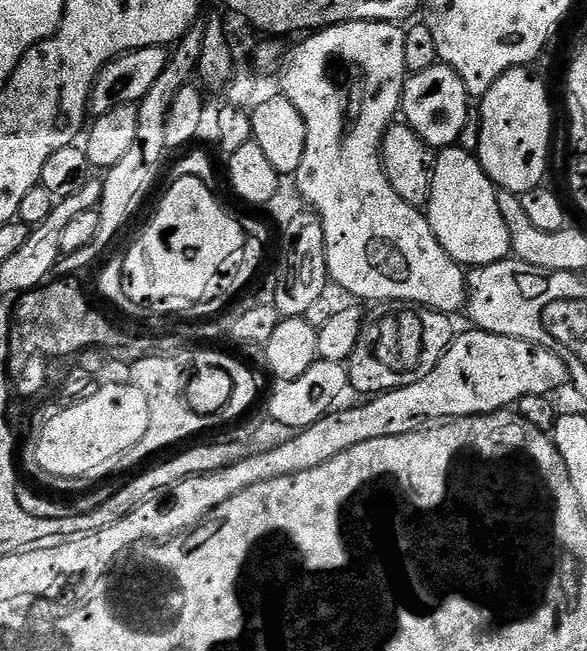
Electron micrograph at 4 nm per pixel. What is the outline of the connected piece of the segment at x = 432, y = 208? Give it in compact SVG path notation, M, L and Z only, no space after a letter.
M461 146L439 149L432 165L432 189L426 205L428 225L442 250L461 266L485 268L513 255L510 230L498 210L498 191L475 155Z

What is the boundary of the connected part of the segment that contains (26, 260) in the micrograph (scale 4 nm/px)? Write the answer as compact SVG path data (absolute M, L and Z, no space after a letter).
M93 167L86 178L86 186L80 187L75 194L70 194L70 198L58 200L54 214L46 222L46 226L42 226L42 230L28 236L28 245L24 247L22 254L18 254L18 258L14 258L14 262L10 262L2 269L2 276L9 284L5 285L13 293L35 292L37 288L45 288L47 284L51 284L57 279L58 264L64 258L62 245L66 234L70 231L71 224L77 218L82 218L82 214L94 214L100 211L109 175L110 168Z

